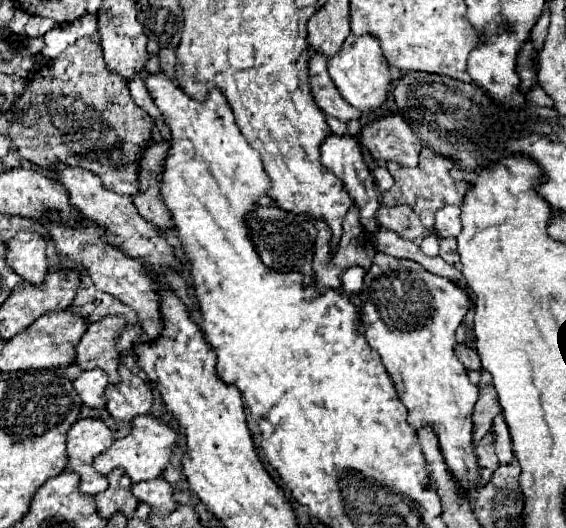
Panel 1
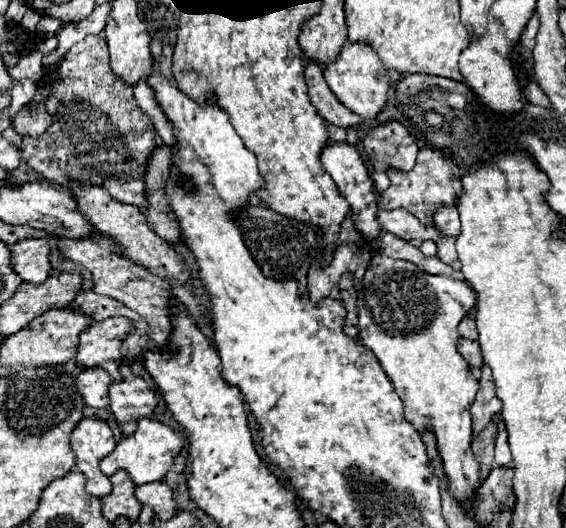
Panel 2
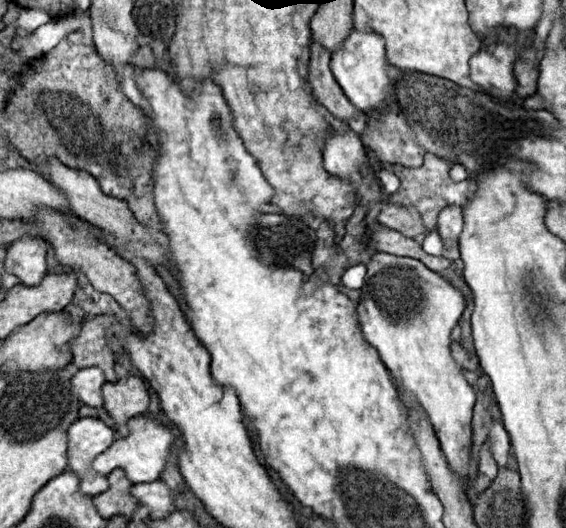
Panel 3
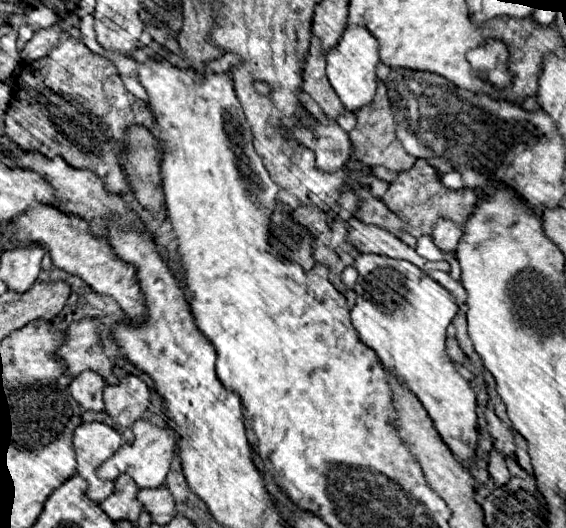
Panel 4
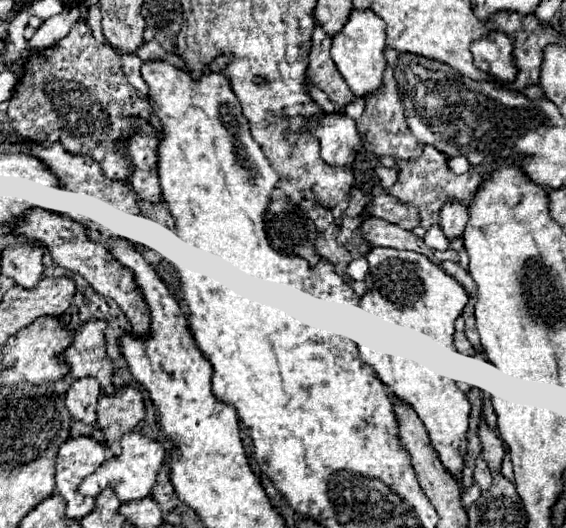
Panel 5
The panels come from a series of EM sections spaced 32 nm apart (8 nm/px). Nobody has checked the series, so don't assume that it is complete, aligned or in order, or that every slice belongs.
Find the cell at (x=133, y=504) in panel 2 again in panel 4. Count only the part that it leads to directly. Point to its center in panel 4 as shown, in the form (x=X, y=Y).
(x=123, y=504)

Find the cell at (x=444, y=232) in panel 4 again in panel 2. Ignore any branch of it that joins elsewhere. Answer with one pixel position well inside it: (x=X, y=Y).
(x=447, y=220)

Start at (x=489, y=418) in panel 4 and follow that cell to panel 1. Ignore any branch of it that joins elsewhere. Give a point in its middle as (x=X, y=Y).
(x=502, y=434)

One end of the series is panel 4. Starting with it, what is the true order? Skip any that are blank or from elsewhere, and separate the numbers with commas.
4, 5, 3, 1, 2

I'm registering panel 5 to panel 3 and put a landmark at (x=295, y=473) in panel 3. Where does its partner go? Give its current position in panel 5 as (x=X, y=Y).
(x=289, y=480)

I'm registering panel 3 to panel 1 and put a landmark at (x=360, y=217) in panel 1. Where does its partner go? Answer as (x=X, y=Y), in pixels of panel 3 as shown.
(x=365, y=219)

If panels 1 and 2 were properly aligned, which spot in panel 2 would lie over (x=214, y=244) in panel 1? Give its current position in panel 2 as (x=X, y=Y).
(x=216, y=249)

